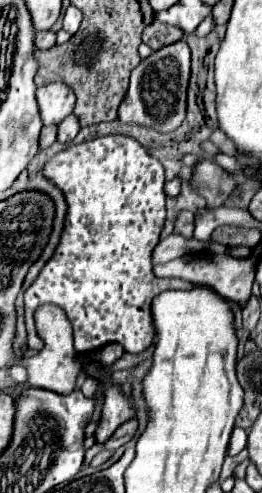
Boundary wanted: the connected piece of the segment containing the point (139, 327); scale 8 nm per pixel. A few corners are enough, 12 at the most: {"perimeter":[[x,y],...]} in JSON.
{"perimeter":[[135,138],[61,150],[61,242],[25,290],[71,320],[75,350],[155,338],[165,174]]}

